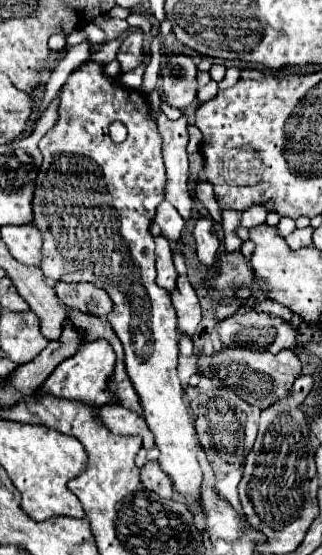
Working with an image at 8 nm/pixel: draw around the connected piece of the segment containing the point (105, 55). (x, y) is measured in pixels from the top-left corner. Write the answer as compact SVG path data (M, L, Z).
M117 37L117 39L111 39L111 41L107 41L97 53L93 53L89 59L95 59L95 61L103 61L103 63L111 63L113 59L115 59L115 55L117 55L117 49L121 47L121 37Z

